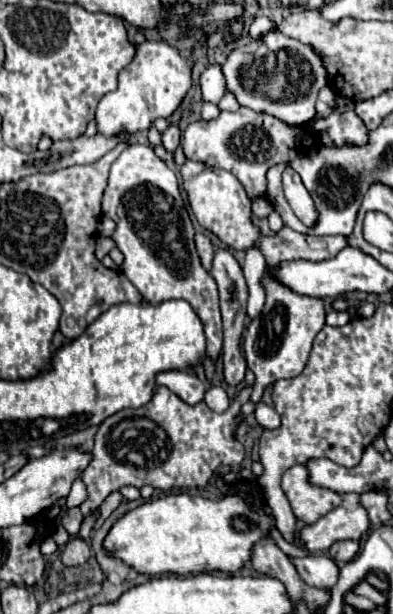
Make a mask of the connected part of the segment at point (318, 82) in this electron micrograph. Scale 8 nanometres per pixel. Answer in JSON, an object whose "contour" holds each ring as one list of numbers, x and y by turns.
{"contour":[[278,30,232,50,222,64,222,74,226,78,226,92,232,92,240,106,276,116,292,126,302,126,312,120,316,92,326,86,328,76,320,64,320,56,312,48,286,38]]}

